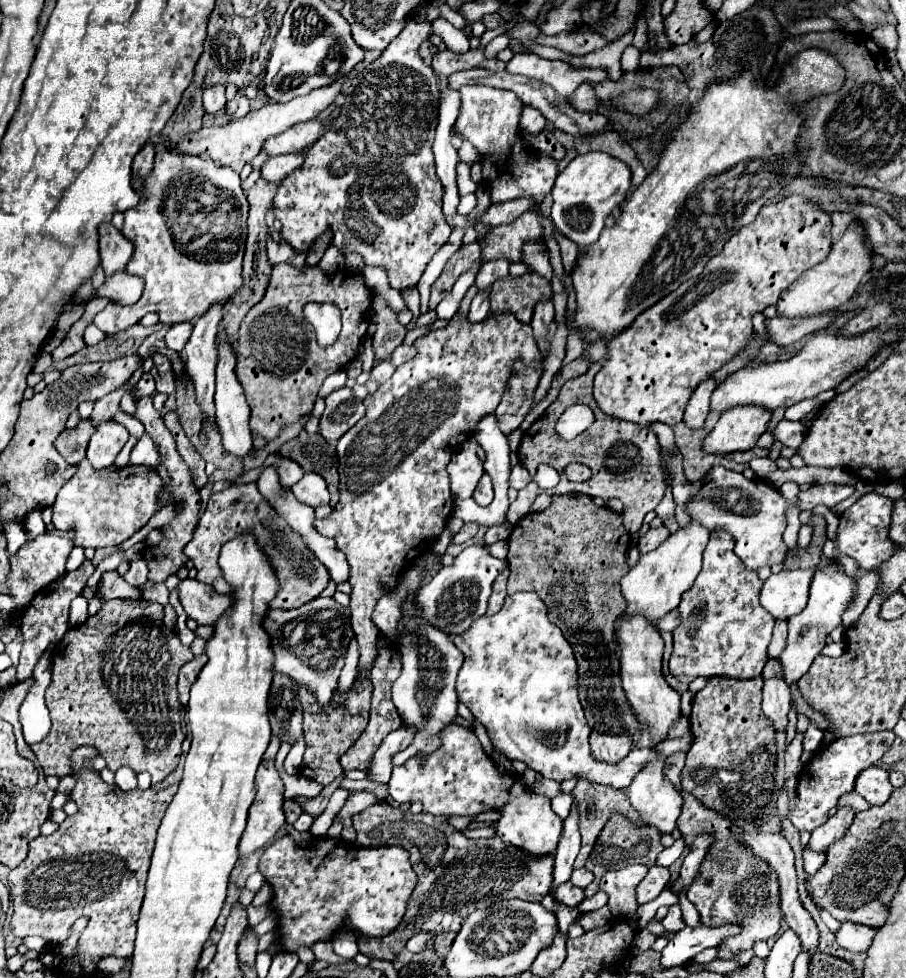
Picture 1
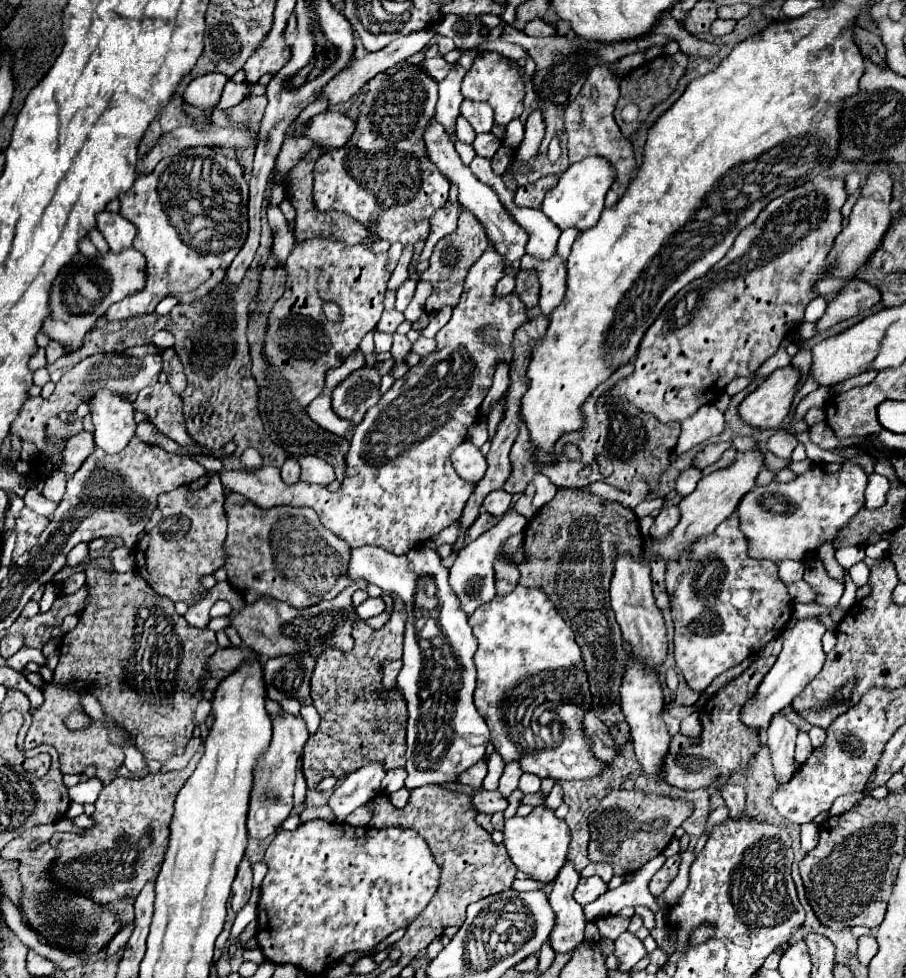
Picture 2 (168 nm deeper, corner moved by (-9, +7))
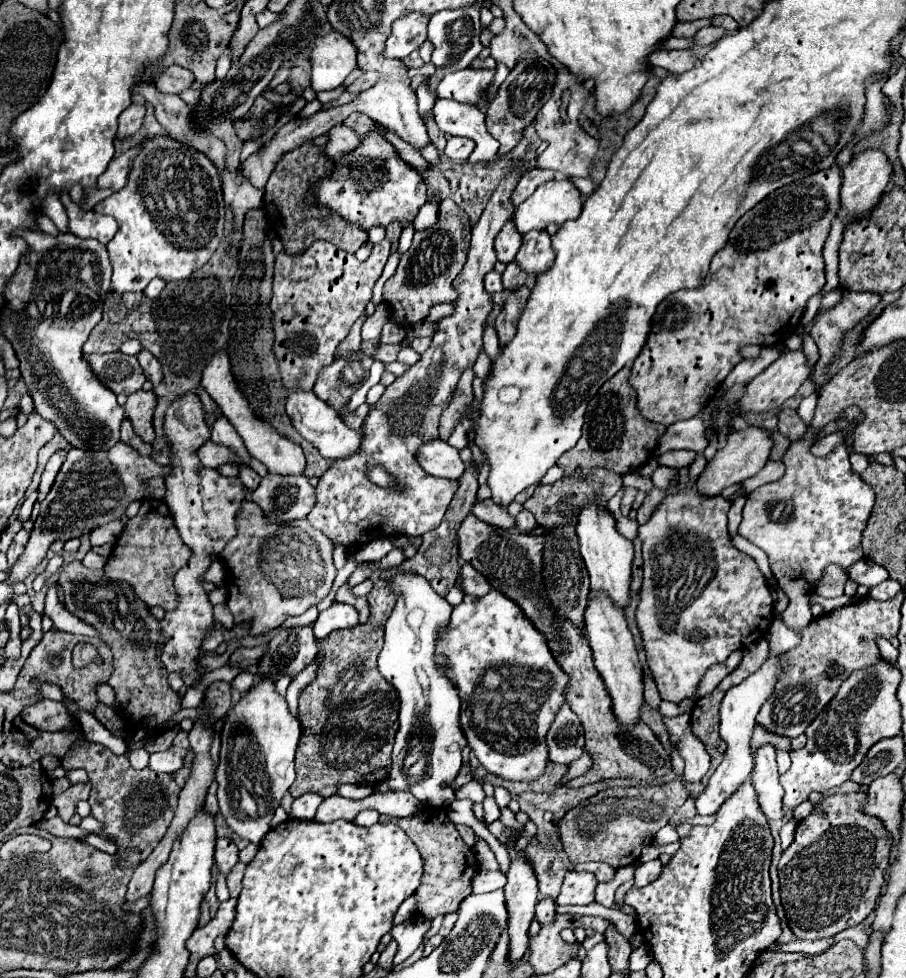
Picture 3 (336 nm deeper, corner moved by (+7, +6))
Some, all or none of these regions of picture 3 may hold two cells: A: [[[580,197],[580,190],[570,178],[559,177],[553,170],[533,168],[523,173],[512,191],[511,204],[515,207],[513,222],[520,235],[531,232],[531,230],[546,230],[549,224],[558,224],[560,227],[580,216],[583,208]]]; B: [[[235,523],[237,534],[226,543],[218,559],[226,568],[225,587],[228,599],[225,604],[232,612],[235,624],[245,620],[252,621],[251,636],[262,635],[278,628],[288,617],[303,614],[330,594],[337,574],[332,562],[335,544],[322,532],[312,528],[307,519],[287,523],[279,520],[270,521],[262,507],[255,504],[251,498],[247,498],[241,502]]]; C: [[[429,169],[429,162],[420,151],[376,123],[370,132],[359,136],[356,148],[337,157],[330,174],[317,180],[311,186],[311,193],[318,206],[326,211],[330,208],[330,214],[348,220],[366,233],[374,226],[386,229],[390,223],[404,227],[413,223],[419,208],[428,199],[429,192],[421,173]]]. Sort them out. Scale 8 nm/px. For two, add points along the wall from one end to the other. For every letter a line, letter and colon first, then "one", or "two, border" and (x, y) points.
A: two, border (558, 177), (544, 181), (515, 207)
B: one
C: two, border (386, 130), (386, 138), (395, 147), (399, 155), (420, 173)

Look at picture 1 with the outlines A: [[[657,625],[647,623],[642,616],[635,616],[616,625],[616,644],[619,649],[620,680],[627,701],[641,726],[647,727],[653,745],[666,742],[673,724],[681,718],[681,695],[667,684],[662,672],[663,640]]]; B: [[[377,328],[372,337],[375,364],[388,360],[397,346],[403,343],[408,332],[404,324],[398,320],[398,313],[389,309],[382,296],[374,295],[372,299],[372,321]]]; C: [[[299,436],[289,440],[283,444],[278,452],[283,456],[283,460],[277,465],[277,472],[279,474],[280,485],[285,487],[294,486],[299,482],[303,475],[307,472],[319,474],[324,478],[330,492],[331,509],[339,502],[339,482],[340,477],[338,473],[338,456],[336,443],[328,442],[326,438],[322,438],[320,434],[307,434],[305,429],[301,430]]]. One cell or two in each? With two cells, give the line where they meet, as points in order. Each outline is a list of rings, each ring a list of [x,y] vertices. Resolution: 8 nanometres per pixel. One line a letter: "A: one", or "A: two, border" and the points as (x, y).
A: one
B: one
C: two, border (283, 457), (288, 456), (305, 473)

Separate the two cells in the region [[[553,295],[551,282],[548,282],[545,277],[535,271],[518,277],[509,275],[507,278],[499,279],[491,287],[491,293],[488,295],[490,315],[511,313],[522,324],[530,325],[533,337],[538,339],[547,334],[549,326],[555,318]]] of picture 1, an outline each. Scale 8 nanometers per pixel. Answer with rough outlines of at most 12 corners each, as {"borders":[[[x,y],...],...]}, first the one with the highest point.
{"borders":[[[533,271],[491,287],[490,315],[530,325],[534,308],[553,300],[551,282]],[[544,299],[534,308],[533,337],[544,337],[555,318],[554,303]]]}

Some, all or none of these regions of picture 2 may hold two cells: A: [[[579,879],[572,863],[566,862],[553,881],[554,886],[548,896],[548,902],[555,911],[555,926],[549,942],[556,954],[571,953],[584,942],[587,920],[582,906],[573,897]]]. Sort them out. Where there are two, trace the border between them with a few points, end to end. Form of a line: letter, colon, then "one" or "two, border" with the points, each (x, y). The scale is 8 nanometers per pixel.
A: one

